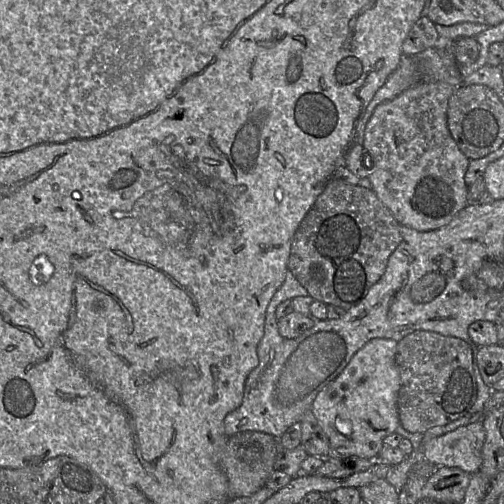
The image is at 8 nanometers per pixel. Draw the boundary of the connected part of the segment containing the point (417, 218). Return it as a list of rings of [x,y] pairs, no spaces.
[[[424,79],[392,100],[377,105],[365,127],[362,145],[375,161],[375,171],[367,178],[372,190],[400,225],[418,231],[439,229],[468,204],[465,173],[469,159],[459,150],[447,125],[448,101],[457,87]]]

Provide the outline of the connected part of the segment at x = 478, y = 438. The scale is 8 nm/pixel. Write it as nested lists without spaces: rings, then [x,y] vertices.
[[[474,422],[432,438],[422,446],[422,453],[437,467],[456,467],[473,474],[481,466],[484,441],[483,424]]]

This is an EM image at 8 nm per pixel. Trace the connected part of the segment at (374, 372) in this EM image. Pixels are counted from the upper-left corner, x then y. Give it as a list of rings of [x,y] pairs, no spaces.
[[[388,338],[369,340],[353,355],[343,371],[317,394],[312,403],[312,411],[329,439],[328,458],[357,456],[378,459],[384,438],[401,425],[397,408],[400,377],[395,363],[396,350],[396,340]]]

